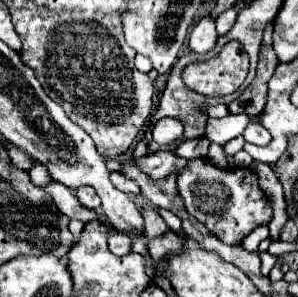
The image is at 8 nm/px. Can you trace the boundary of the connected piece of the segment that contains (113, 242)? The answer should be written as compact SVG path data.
M111 233L109 239L107 239L107 243L109 243L109 251L113 255L117 255L117 257L123 257L123 255L127 255L131 251L131 239L127 235Z

